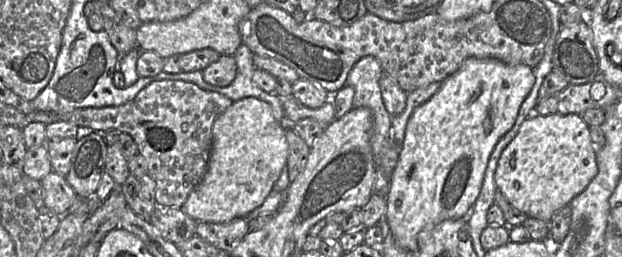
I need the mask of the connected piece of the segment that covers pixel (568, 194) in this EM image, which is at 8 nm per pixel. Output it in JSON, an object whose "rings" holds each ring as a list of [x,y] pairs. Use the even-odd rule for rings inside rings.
{"rings":[[[538,114],[523,121],[517,135],[502,151],[494,179],[514,208],[549,222],[553,213],[580,194],[597,172],[589,125],[579,114]]]}

